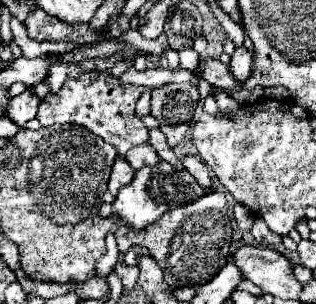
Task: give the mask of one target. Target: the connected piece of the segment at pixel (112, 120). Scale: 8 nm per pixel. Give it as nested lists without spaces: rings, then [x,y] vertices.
[[[85,72],[79,78],[69,78],[57,96],[51,96],[39,104],[37,120],[41,126],[79,124],[95,136],[101,136],[105,142],[113,144],[119,156],[125,156],[129,148],[149,140],[149,130],[141,120],[135,118],[135,104],[143,92],[143,86],[123,84],[121,78],[107,72]]]

